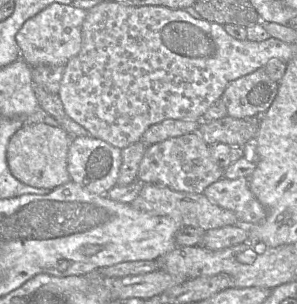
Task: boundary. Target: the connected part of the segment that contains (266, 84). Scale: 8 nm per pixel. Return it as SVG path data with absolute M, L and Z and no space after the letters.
M264 68L230 82L222 95L227 115L234 118L261 117L274 101L278 86Z

